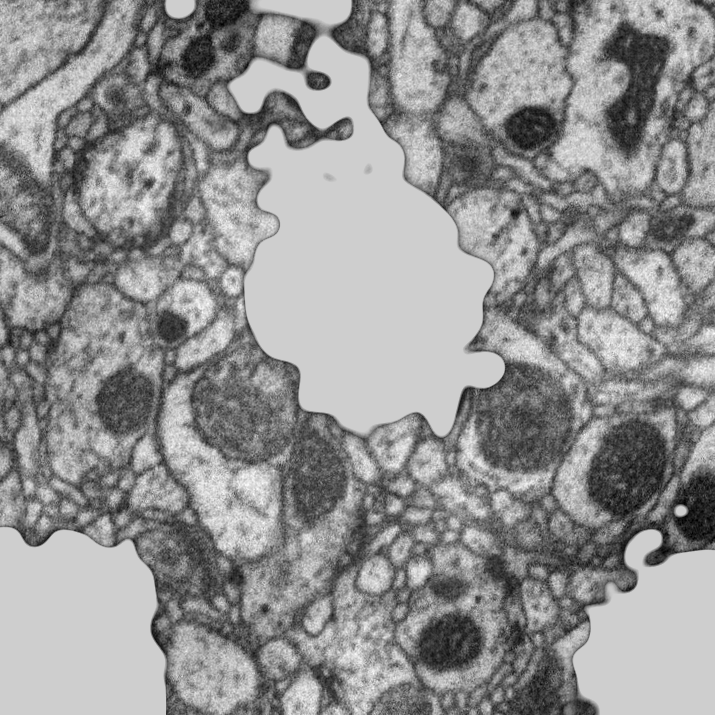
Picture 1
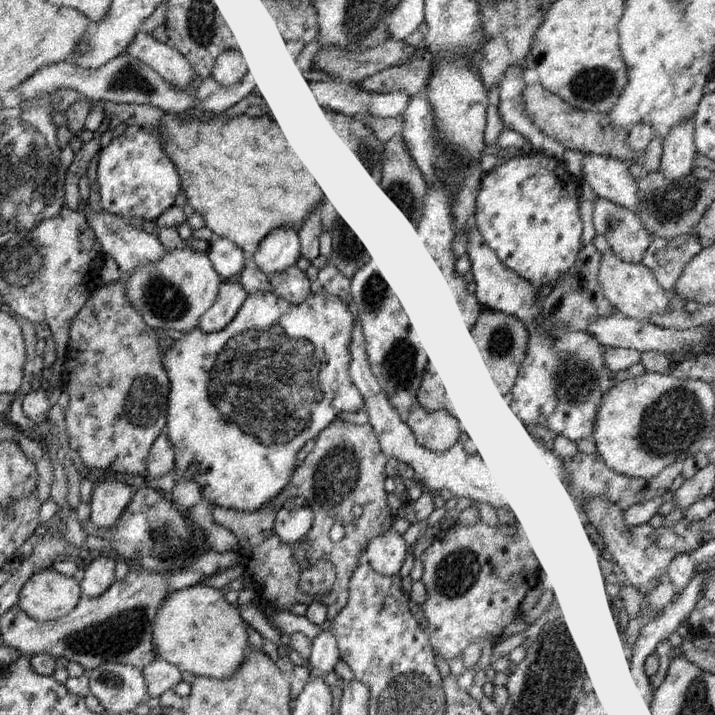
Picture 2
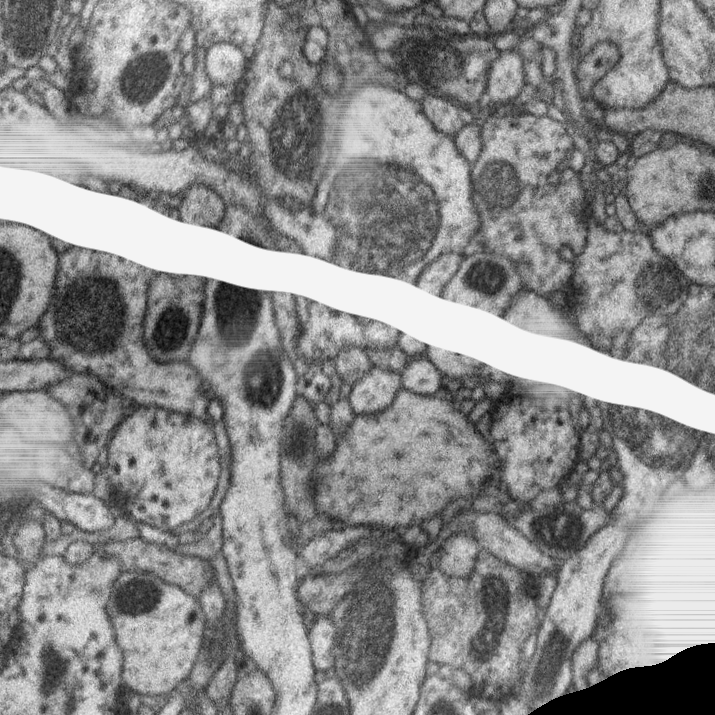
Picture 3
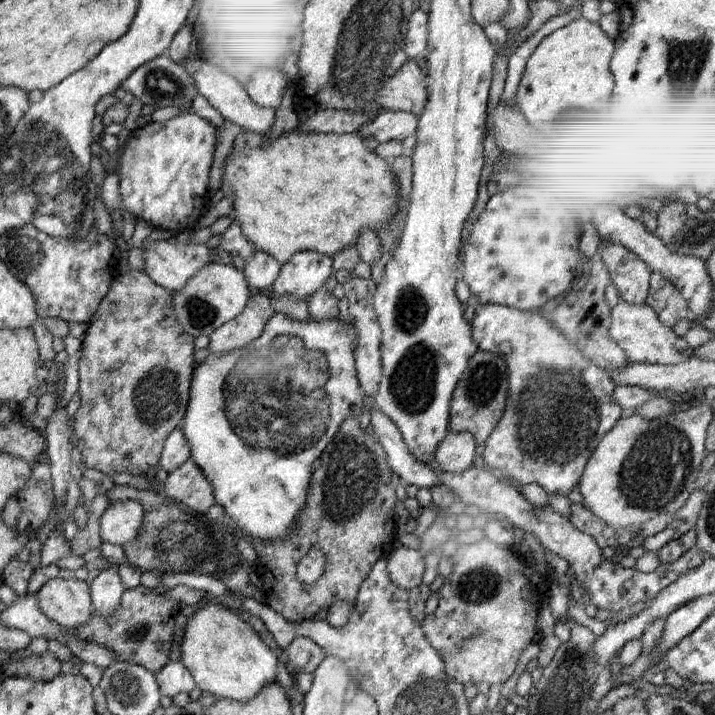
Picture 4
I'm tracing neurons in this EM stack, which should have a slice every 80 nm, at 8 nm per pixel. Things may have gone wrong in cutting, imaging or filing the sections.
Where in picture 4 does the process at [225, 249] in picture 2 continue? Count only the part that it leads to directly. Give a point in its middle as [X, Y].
[262, 271]

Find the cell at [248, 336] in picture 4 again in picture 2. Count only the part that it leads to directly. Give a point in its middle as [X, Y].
[232, 296]

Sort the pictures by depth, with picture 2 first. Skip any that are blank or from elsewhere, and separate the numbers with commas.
2, 3, 4, 1

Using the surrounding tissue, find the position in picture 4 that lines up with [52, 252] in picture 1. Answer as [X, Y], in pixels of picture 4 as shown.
[89, 238]

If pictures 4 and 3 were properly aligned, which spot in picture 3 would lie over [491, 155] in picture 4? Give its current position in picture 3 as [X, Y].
[217, 551]

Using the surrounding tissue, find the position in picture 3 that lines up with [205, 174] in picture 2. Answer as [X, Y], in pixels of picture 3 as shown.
[466, 452]

